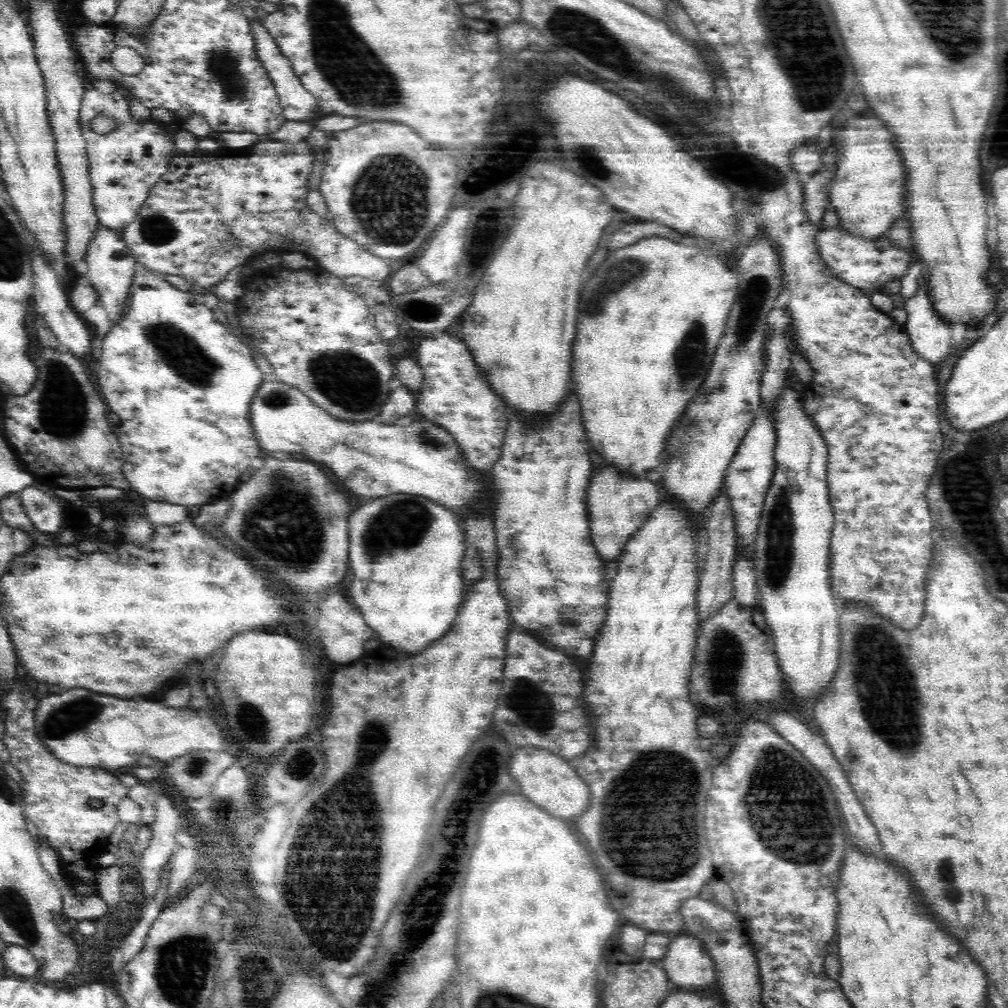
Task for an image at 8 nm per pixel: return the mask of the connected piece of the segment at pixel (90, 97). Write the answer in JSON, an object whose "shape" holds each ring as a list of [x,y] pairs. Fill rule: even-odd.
{"shape":[[[93,88],[84,93],[79,112],[86,136],[86,159],[93,184],[94,210],[100,225],[119,232],[136,218],[148,198],[148,192],[162,178],[162,174],[166,174],[172,158],[178,154],[174,136],[166,132],[166,125],[155,119],[136,121],[129,108],[122,91],[117,89],[105,95]],[[96,116],[112,116],[118,126],[106,134],[91,132],[89,125]]]}

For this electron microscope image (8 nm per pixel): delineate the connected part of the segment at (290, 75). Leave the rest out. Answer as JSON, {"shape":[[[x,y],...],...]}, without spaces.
{"shape":[[[251,21],[252,31],[257,38],[257,49],[259,60],[262,61],[263,67],[267,69],[268,77],[274,83],[278,98],[280,100],[280,105],[282,105],[282,113],[286,120],[290,121],[314,121],[320,117],[320,112],[318,110],[318,99],[308,92],[308,89],[304,88],[304,85],[300,82],[300,79],[296,77],[294,73],[293,66],[281,53],[280,48],[276,45],[274,38],[269,34],[269,32],[258,23]]]}

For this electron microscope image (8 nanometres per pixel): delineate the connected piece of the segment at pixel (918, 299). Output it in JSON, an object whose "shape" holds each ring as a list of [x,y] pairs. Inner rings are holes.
{"shape":[[[923,275],[919,284],[920,288],[916,294],[904,303],[907,312],[905,334],[908,335],[912,350],[916,351],[920,358],[934,364],[950,354],[954,328],[941,322],[933,312],[932,306],[929,306],[928,294],[923,290],[928,284],[925,284]]]}

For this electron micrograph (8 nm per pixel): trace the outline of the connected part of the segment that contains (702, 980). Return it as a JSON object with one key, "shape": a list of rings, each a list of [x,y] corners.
{"shape":[[[684,932],[671,939],[661,965],[674,988],[684,992],[704,990],[706,986],[714,985],[717,978],[716,968],[713,968],[704,944]]]}

